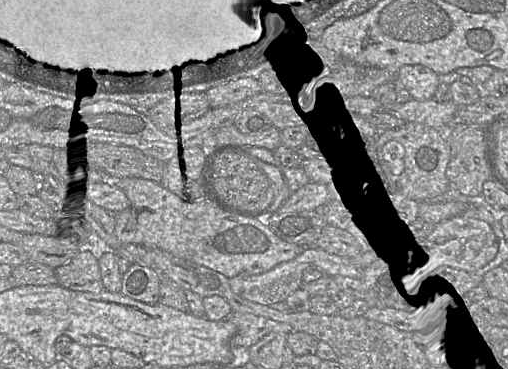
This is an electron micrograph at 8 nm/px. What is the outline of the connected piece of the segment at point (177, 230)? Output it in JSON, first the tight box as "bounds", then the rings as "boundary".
{"bounds":[113,178,302,278],"boundary":[[[127,178],[122,180],[113,180],[115,185],[121,189],[128,199],[129,205],[124,211],[114,214],[115,216],[115,234],[120,240],[122,245],[136,245],[147,249],[161,249],[166,252],[171,253],[174,256],[180,257],[182,259],[191,261],[198,265],[205,266],[212,270],[222,273],[228,278],[232,278],[239,274],[261,274],[270,269],[274,268],[276,265],[290,261],[294,259],[301,251],[302,247],[285,242],[281,240],[267,225],[264,216],[249,216],[242,214],[240,212],[232,211],[223,205],[221,205],[215,197],[208,197],[205,194],[202,196],[195,197],[180,197],[166,188],[164,188],[160,183],[148,180],[148,179],[138,179],[138,178]]]}

